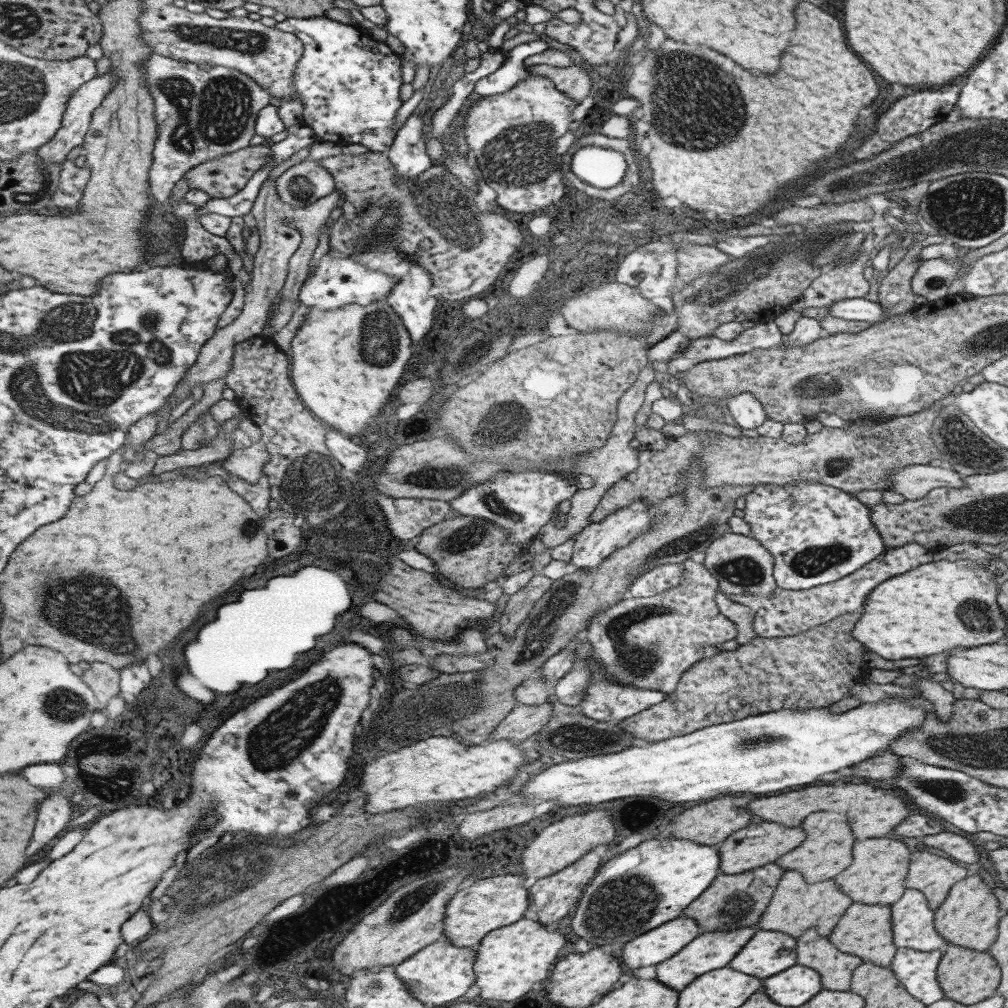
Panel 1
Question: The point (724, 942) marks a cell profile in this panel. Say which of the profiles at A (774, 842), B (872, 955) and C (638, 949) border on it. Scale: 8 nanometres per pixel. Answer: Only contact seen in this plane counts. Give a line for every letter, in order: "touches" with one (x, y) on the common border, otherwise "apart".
A: apart
B: apart
C: touches (678, 950)

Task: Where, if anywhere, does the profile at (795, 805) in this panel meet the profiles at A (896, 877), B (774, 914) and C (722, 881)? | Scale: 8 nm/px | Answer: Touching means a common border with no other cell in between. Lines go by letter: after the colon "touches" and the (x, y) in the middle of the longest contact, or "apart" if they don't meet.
A: touches (869, 837)
B: apart
C: apart

